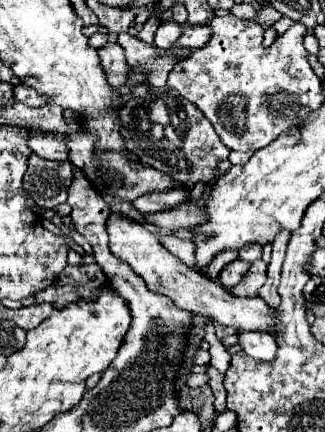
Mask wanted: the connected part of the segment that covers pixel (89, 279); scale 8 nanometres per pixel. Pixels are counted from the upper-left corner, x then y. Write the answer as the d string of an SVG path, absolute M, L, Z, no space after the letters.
M67 265L57 277L57 283L39 291L35 297L39 303L53 303L55 309L93 295L107 281L99 265Z

